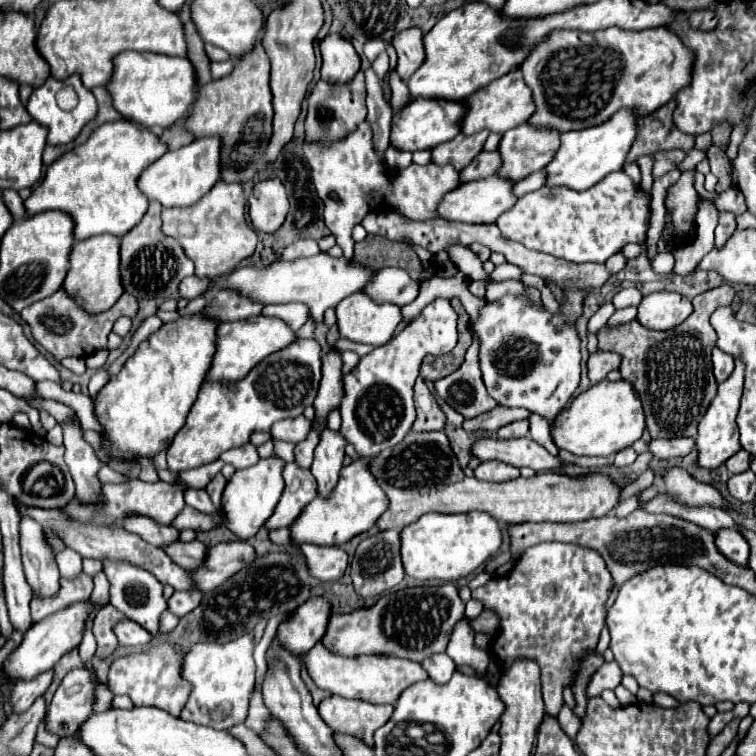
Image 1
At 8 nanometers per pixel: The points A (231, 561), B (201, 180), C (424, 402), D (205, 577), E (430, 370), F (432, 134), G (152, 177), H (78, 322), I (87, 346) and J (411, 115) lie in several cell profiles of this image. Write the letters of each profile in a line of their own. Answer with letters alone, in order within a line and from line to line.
A D
B G
C
E
F J
H I

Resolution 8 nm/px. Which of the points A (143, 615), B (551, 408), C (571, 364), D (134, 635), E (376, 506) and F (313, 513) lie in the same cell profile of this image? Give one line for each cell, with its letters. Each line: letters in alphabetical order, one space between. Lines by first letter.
A
B C
D
E F

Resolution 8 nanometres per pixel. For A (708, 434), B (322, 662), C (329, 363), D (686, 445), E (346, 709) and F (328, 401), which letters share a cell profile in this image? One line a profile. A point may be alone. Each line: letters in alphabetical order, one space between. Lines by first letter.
A
B
C F
D
E

